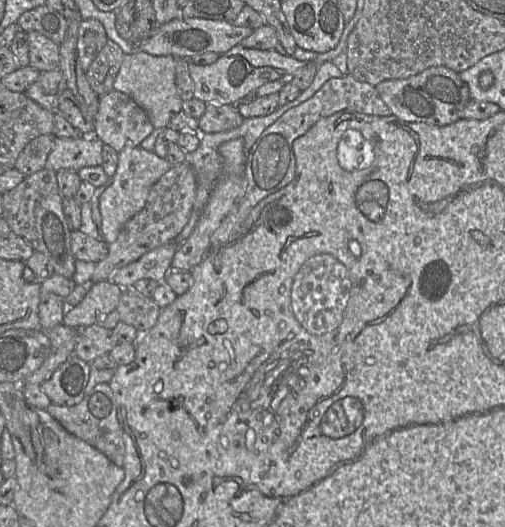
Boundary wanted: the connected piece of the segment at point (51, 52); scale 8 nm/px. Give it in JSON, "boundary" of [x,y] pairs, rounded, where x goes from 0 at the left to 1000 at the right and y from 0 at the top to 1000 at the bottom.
{"boundary":[[[73,59],[53,61],[57,125],[93,137],[117,131],[117,85]]]}

